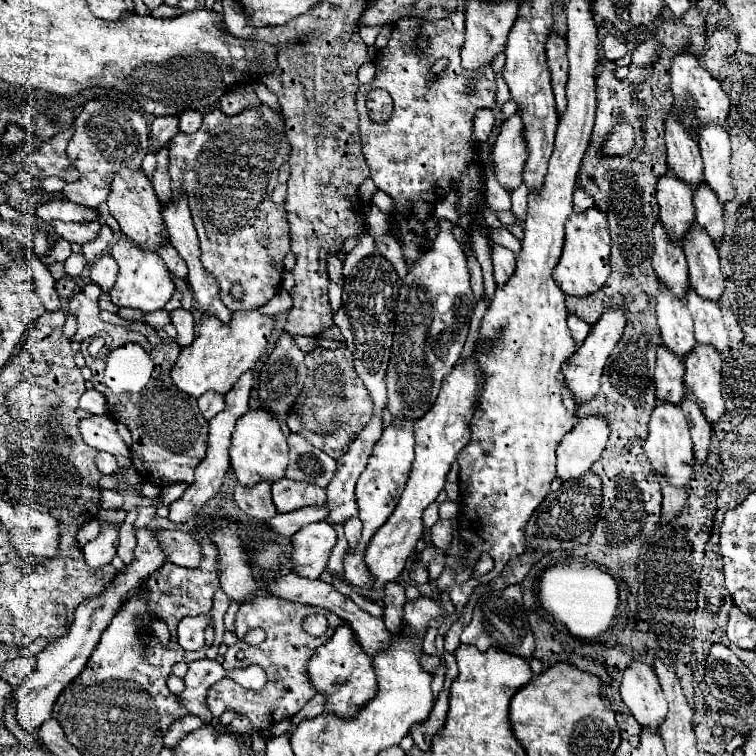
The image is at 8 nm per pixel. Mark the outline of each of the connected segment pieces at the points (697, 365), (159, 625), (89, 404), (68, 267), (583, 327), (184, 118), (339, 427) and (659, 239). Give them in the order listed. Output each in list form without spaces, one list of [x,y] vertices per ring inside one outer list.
[[[697,344],[693,354],[685,358],[685,392],[687,396],[697,402],[707,416],[709,422],[717,422],[723,412],[725,404],[721,398],[721,358],[713,346]]]
[[[153,620],[153,622],[151,622],[151,627],[161,644],[167,644],[167,642],[169,642],[171,635],[163,620]]]
[[[87,390],[79,400],[79,408],[87,410],[91,414],[105,414],[109,410],[105,396],[101,392],[97,392],[97,390]]]
[[[71,254],[71,256],[65,260],[65,272],[67,272],[67,274],[81,276],[81,274],[83,274],[83,268],[85,268],[85,256],[83,256],[83,254]]]
[[[569,316],[569,318],[567,318],[567,324],[569,324],[571,336],[573,336],[573,340],[575,340],[577,344],[581,344],[581,342],[585,340],[585,336],[589,334],[589,330],[591,330],[591,326],[589,326],[587,322],[583,322],[581,318],[577,318],[577,316]]]
[[[185,110],[185,114],[179,114],[179,130],[181,132],[195,132],[201,126],[201,114],[195,110]]]
[[[317,346],[315,350],[307,352],[305,366],[309,370],[305,390],[301,390],[293,410],[287,414],[287,426],[291,432],[305,436],[313,446],[331,458],[339,458],[369,422],[369,416],[373,414],[373,400],[357,376],[353,358],[345,346],[335,350]]]
[[[661,222],[653,226],[653,238],[655,238],[655,256],[651,260],[653,270],[657,272],[659,280],[665,282],[675,292],[675,296],[683,298],[689,288],[685,252],[679,242],[673,242],[667,236],[665,228],[661,228]]]

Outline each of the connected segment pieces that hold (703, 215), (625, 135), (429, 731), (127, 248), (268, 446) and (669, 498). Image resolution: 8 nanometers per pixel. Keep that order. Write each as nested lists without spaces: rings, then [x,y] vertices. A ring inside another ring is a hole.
[[[699,186],[693,190],[693,206],[695,206],[695,220],[699,226],[707,228],[709,236],[719,242],[723,236],[723,206],[719,198],[709,190],[709,186]]]
[[[619,122],[613,132],[609,134],[603,152],[605,154],[613,154],[613,156],[621,156],[621,154],[629,154],[629,150],[633,148],[633,128],[627,126],[625,122]]]
[[[443,688],[441,694],[437,696],[437,702],[435,702],[435,706],[433,706],[429,718],[423,720],[423,722],[413,724],[411,730],[409,730],[413,742],[417,744],[419,750],[429,750],[431,738],[433,738],[433,736],[441,730],[441,726],[445,724],[447,710],[449,710],[449,692]]]
[[[121,238],[113,244],[111,254],[115,256],[115,260],[119,264],[117,282],[115,282],[113,290],[109,292],[113,304],[125,306],[125,308],[137,308],[137,310],[143,310],[143,312],[155,312],[155,310],[161,310],[169,302],[169,298],[175,290],[175,284],[169,278],[167,266],[159,258],[157,252],[139,250],[137,244],[129,242],[129,238]]]
[[[251,408],[245,412],[233,432],[231,440],[231,466],[237,474],[237,480],[243,486],[253,486],[255,482],[261,482],[263,478],[267,480],[277,480],[285,476],[287,468],[287,438],[281,432],[279,420],[271,410],[265,408]]]
[[[657,474],[657,476],[661,482],[661,490],[663,490],[663,512],[661,514],[665,520],[671,520],[683,508],[687,494],[685,494],[685,488],[677,490],[675,486],[669,486],[669,482],[665,482],[665,478],[661,478],[661,474]]]

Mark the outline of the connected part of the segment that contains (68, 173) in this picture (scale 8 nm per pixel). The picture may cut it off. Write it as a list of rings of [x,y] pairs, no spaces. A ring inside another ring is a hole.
[[[65,130],[61,134],[57,134],[57,138],[51,138],[49,142],[44,142],[39,150],[35,150],[25,156],[25,161],[36,165],[37,170],[45,176],[61,176],[67,182],[75,182],[77,180],[77,170],[71,166],[65,148],[71,140],[71,130]]]

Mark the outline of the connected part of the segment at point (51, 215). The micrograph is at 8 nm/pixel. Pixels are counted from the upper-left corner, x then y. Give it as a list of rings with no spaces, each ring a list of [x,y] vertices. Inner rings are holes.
[[[51,200],[51,202],[43,202],[37,208],[39,218],[43,218],[45,222],[51,220],[63,220],[63,222],[79,222],[79,220],[95,220],[97,214],[93,208],[85,208],[79,204],[73,204],[69,200]]]

